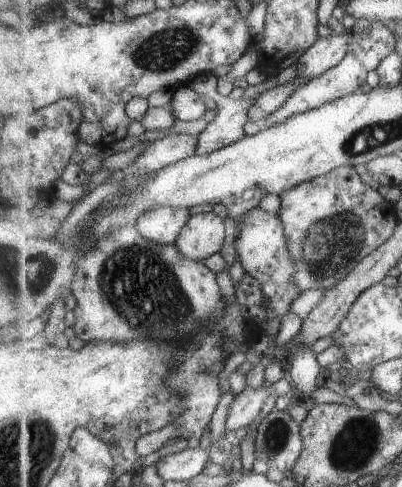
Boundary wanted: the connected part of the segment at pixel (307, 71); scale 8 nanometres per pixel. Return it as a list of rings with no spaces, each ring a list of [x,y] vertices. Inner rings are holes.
[[[347,31],[344,35],[333,33],[327,39],[319,38],[313,47],[295,61],[296,78],[303,77],[310,82],[315,77],[337,67],[345,59],[347,51],[349,51]]]

